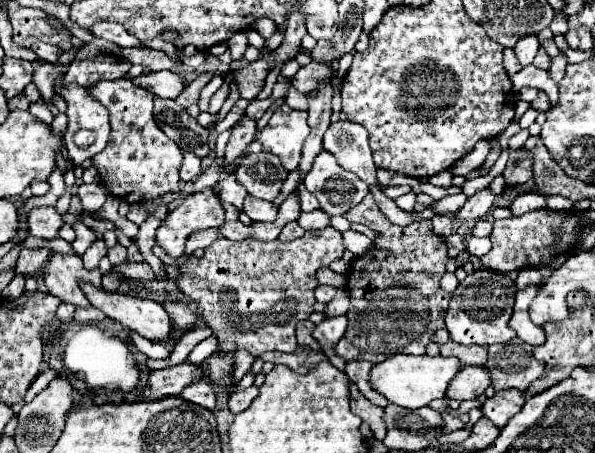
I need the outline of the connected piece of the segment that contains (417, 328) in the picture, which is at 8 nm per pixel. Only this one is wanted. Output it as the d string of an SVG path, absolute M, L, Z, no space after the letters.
M371 194L351 208L345 218L349 222L365 224L377 232L377 238L353 260L351 272L347 274L351 306L345 316L349 318L349 326L335 346L337 354L345 360L363 358L373 364L383 362L393 354L425 354L425 346L435 330L445 326L443 318L451 300L439 286L449 260L445 240L433 232L431 220L411 222L407 228L391 224Z

